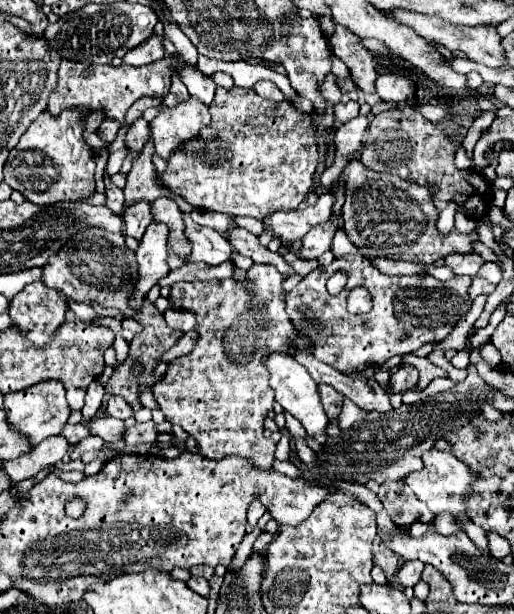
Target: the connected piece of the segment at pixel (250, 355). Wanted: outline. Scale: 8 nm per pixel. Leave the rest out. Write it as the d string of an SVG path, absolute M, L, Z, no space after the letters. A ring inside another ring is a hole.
M253 265L247 271L247 277L253 283L253 293L245 293L245 289L241 289L241 285L237 285L233 279L227 279L225 283L219 279L175 283L171 287L169 307L175 309L175 305L183 305L185 311L193 311L197 317L195 331L199 337L189 355L169 363L165 377L155 383L153 395L165 417L171 423L177 423L197 441L197 453L201 457L221 459L225 455L239 455L249 457L259 469L271 469L275 461L275 443L263 435L263 419L267 417L267 411L273 409L275 399L273 389L269 389L269 373L265 373L265 353L277 351L291 355L291 349L287 347L289 339L293 339L301 351L311 353L311 341L297 335L285 313L285 291L281 287L285 275L279 273L273 265Z

